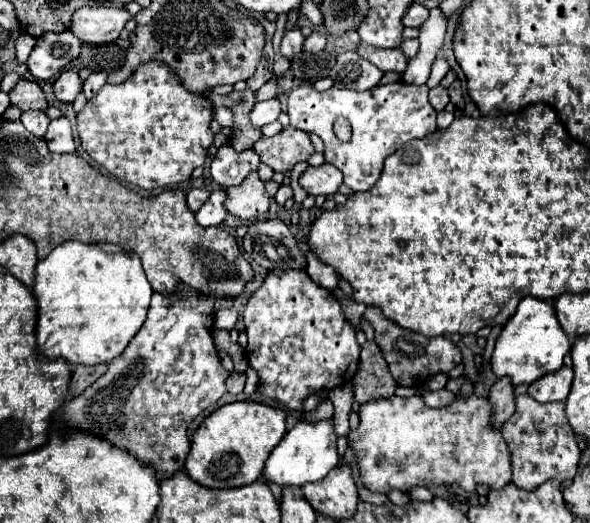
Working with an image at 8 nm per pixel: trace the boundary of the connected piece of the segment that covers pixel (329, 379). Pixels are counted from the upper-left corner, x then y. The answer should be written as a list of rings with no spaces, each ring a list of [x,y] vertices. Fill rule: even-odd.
[[[271,270],[261,288],[251,294],[243,318],[245,332],[249,336],[249,364],[259,374],[259,390],[265,396],[281,400],[291,410],[301,410],[303,398],[307,398],[313,390],[331,390],[347,384],[357,372],[361,346],[355,342],[353,326],[345,320],[335,294],[315,284],[305,270]]]

